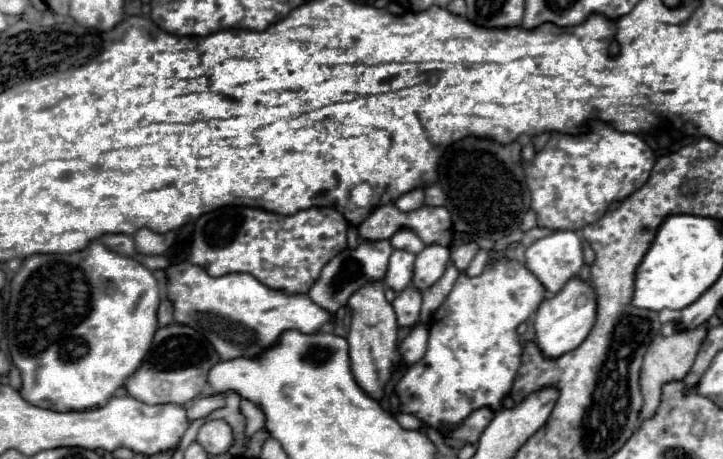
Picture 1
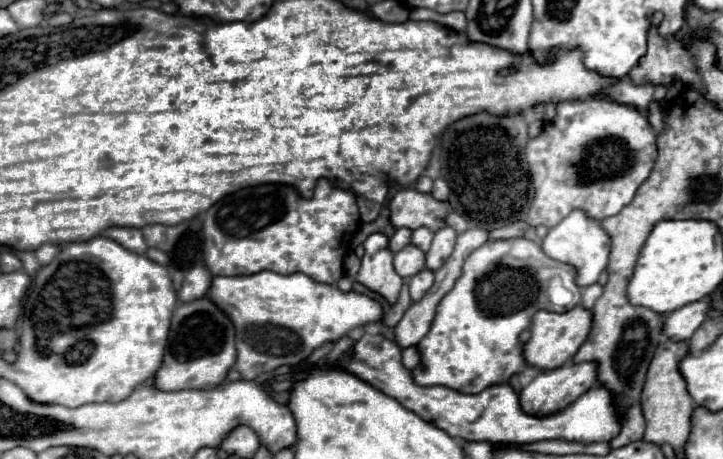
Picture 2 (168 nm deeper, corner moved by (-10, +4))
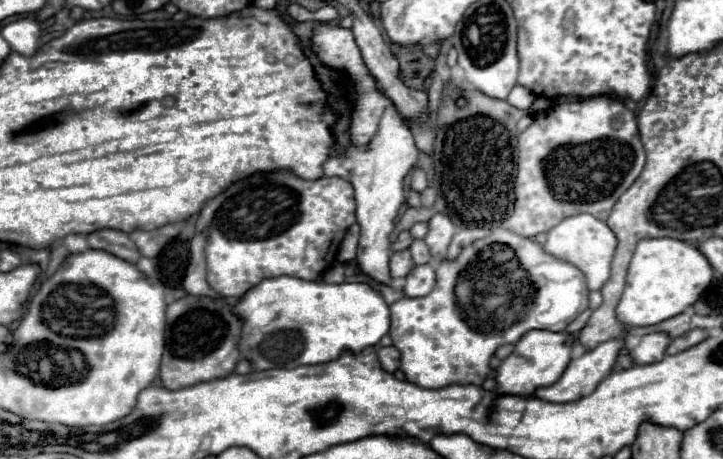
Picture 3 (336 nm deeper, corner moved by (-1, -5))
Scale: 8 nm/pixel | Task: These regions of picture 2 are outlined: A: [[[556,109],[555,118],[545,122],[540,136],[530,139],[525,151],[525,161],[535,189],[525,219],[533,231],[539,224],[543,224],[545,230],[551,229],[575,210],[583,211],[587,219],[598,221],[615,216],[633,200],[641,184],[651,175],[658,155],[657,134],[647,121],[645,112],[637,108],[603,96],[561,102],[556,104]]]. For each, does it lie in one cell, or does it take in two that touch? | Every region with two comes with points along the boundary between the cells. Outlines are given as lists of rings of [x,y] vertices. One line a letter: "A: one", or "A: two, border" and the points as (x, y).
A: one

